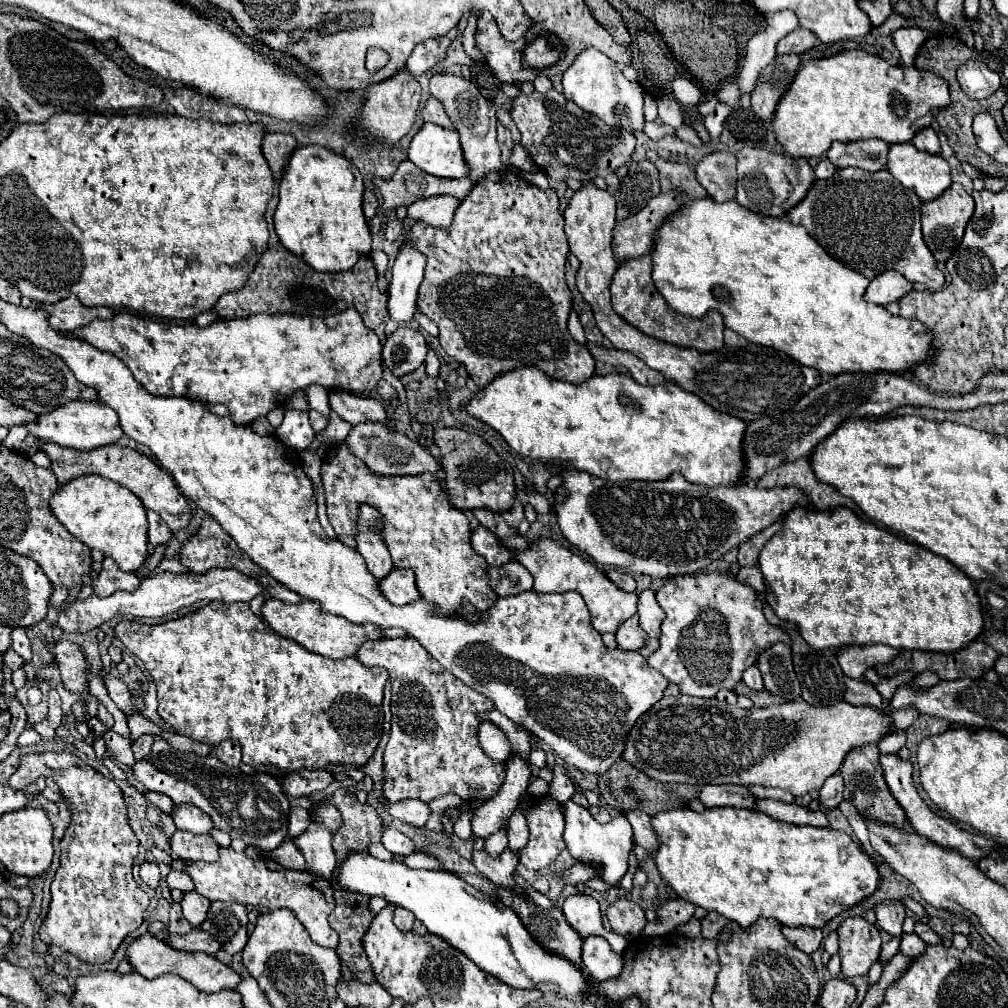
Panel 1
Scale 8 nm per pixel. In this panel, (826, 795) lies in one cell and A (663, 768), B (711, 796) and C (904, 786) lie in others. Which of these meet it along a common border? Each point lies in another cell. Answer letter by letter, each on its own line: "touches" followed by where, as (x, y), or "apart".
A: touches (826, 779)
B: apart
C: apart

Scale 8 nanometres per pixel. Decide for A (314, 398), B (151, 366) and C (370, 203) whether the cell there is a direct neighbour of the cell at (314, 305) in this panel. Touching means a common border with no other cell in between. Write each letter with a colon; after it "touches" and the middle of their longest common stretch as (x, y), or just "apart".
A: apart
B: touches (305, 315)
C: apart

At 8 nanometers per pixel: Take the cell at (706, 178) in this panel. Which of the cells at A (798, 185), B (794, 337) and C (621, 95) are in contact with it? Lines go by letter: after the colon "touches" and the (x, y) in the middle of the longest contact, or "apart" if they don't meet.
A: touches (736, 175)
B: touches (720, 202)
C: apart

